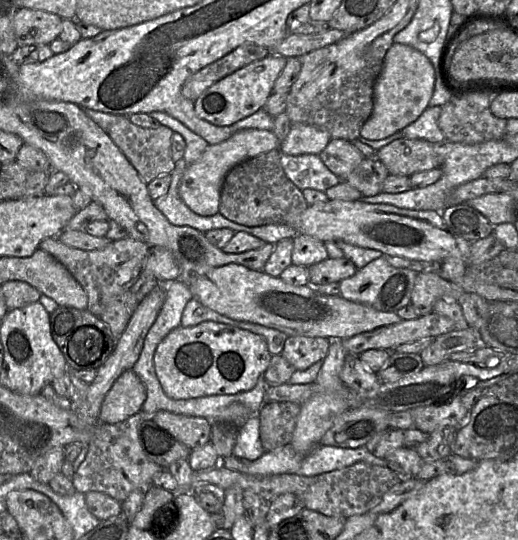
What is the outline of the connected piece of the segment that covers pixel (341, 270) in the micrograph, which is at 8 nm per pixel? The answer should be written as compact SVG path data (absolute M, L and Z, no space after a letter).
M330 258L307 267L309 273L309 285L319 286L323 284L339 283L352 277L358 268L354 263L344 258Z

